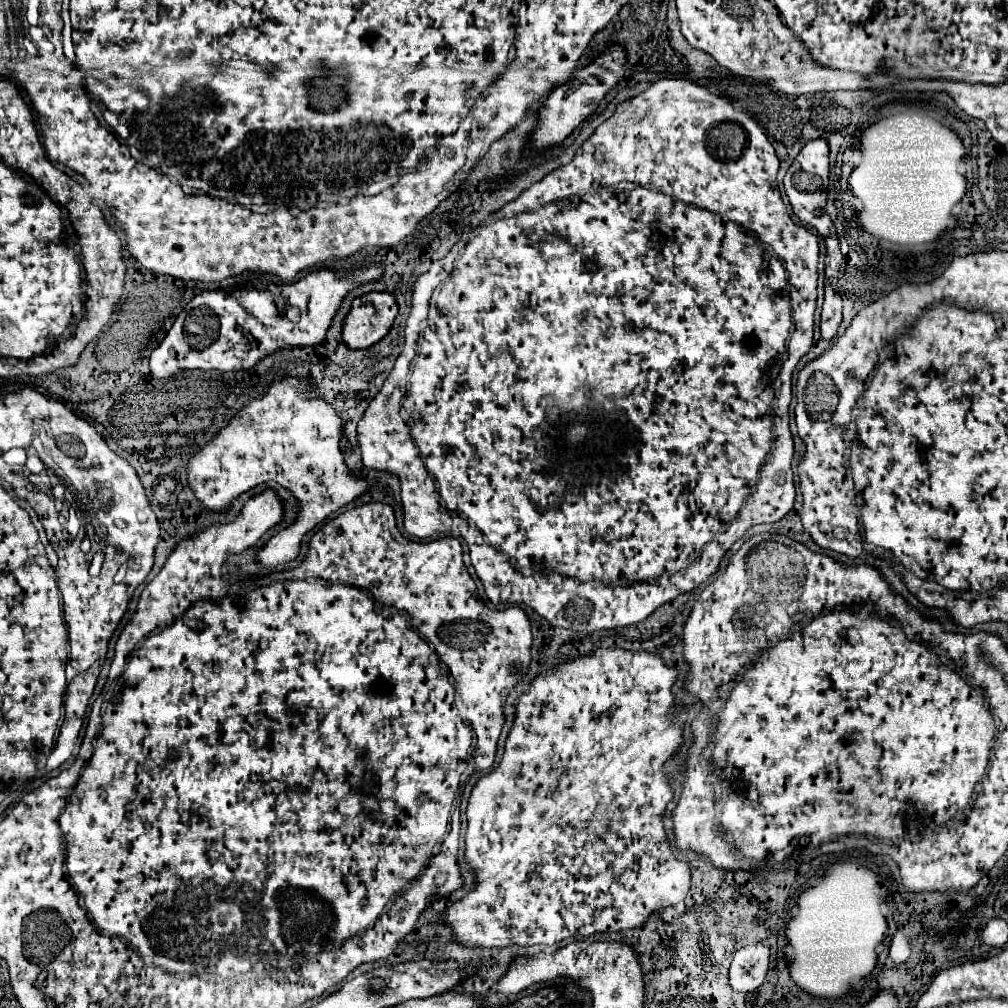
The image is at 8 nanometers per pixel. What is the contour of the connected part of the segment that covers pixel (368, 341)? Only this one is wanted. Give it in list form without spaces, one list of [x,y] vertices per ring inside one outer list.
[[[390,293],[356,297],[342,321],[342,343],[352,351],[368,349],[388,333],[396,313],[398,305]]]

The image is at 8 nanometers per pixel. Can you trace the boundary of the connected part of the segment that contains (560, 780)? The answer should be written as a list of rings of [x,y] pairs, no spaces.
[[[596,649],[592,651],[590,655],[586,657],[578,657],[578,659],[572,659],[568,661],[566,665],[558,667],[558,669],[544,669],[532,683],[530,683],[530,689],[516,701],[516,719],[514,719],[514,727],[506,739],[506,749],[504,749],[504,757],[500,761],[500,765],[490,771],[488,775],[480,777],[480,781],[476,783],[476,787],[472,789],[472,795],[470,795],[470,801],[468,801],[468,809],[466,809],[466,817],[468,817],[468,829],[466,829],[466,861],[470,863],[470,867],[476,871],[476,889],[472,893],[468,893],[464,899],[460,899],[458,903],[450,905],[448,911],[444,913],[444,923],[448,923],[456,935],[456,939],[462,943],[462,945],[470,945],[470,947],[508,947],[508,945],[554,945],[562,939],[568,939],[568,937],[588,937],[592,933],[612,933],[612,931],[624,931],[624,929],[632,929],[632,927],[638,927],[640,923],[644,923],[648,919],[648,915],[652,911],[660,911],[664,907],[670,907],[670,905],[676,905],[678,901],[682,901],[690,889],[690,865],[684,863],[684,861],[676,861],[676,857],[672,855],[670,851],[670,843],[666,839],[666,833],[664,833],[664,825],[662,825],[662,813],[668,805],[668,801],[672,799],[672,789],[670,789],[670,783],[666,779],[666,771],[664,769],[664,763],[668,761],[668,757],[672,757],[672,753],[678,749],[678,745],[682,743],[682,725],[684,725],[684,715],[680,715],[678,721],[672,721],[668,719],[668,713],[674,711],[674,699],[672,699],[672,693],[670,693],[670,687],[674,685],[678,673],[676,669],[670,669],[664,665],[664,661],[658,657],[658,655],[652,655],[652,653],[628,653],[624,649]]]

